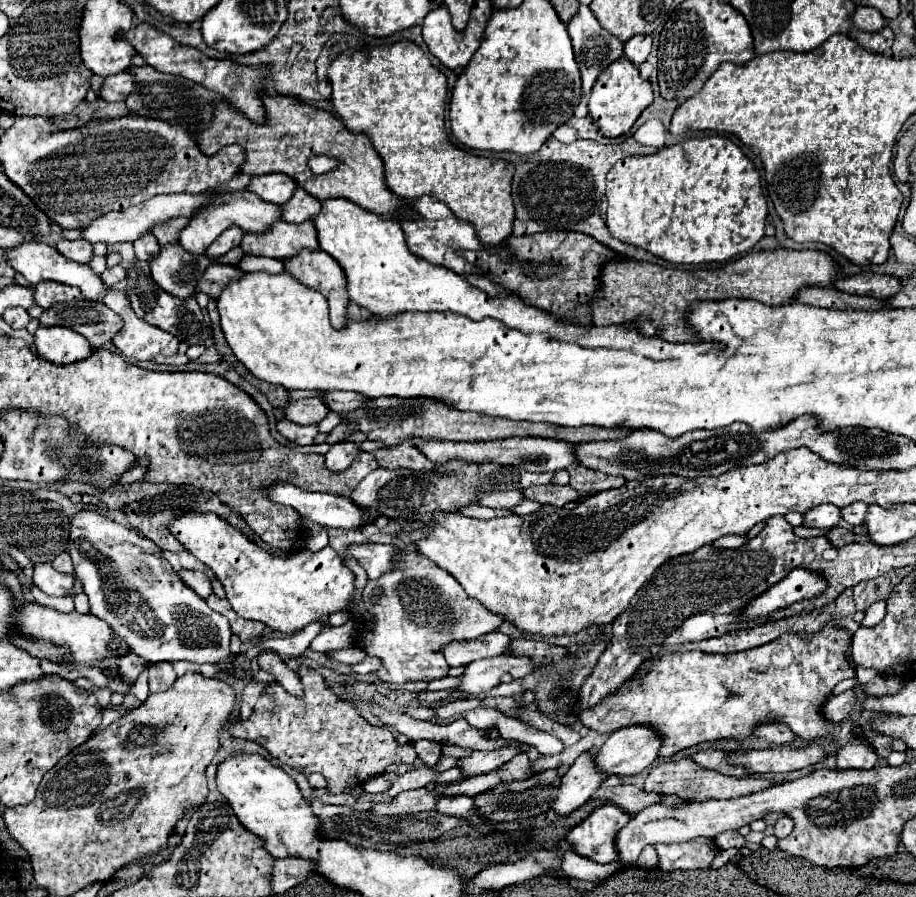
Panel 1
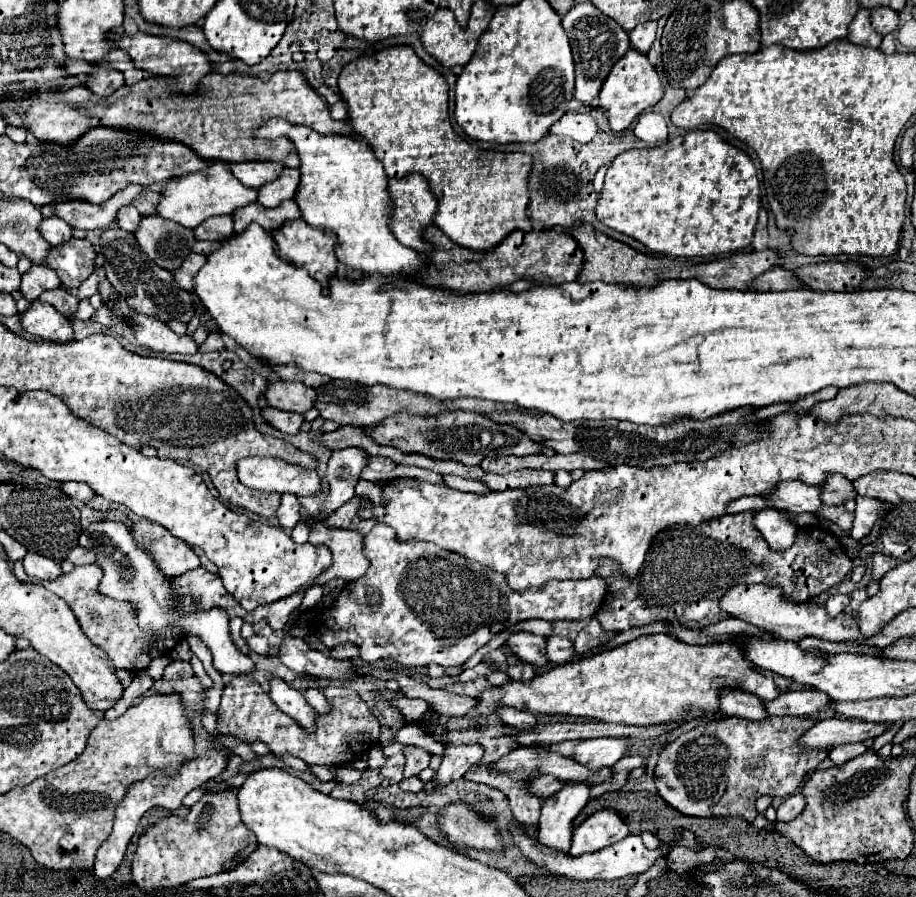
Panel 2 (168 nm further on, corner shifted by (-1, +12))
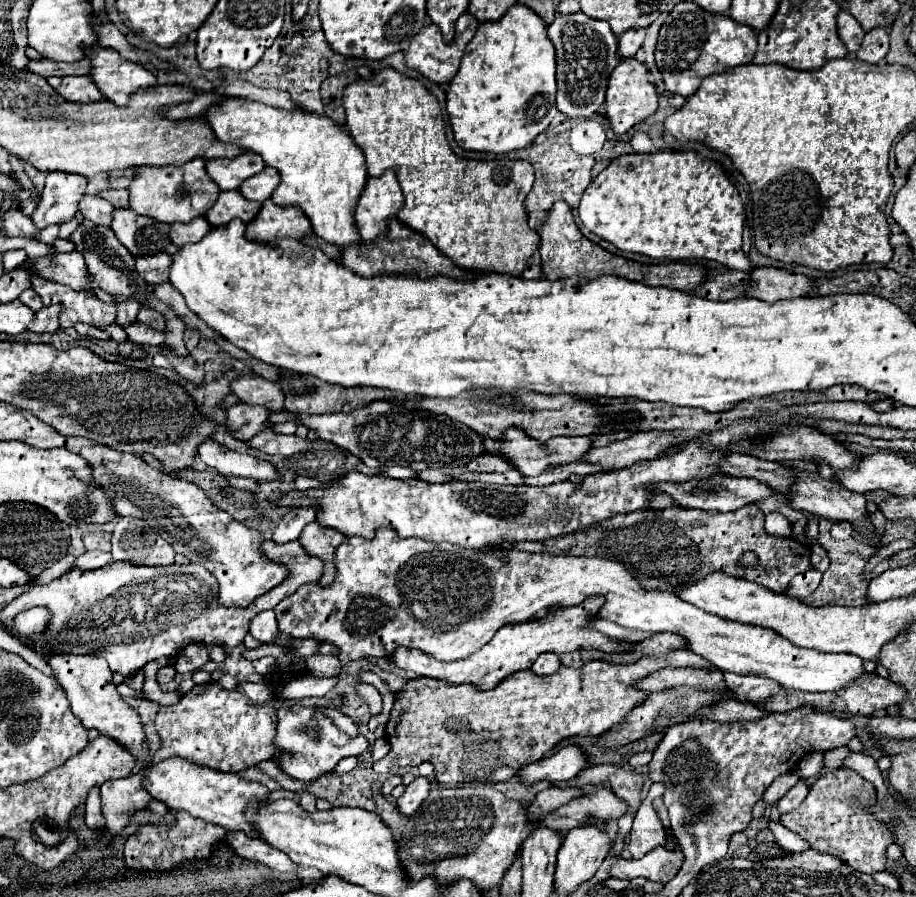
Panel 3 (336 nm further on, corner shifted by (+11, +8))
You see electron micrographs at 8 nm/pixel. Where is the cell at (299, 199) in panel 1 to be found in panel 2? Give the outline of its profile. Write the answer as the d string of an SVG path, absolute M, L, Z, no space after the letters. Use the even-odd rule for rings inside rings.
M285 168L275 182L259 188L259 200L257 202L267 206L267 208L275 208L285 200L293 200L297 186L299 186L299 180L301 180L299 170Z

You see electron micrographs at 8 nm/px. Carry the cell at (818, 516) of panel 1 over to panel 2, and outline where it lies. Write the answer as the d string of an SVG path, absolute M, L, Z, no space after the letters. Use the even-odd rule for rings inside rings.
M799 480L779 484L779 488L771 496L765 496L765 498L769 500L771 506L791 510L793 514L803 514L803 512L817 514L823 506L819 488L811 488Z

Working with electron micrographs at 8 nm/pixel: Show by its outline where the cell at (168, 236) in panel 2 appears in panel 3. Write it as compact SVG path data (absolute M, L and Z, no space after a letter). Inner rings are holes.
M131 208L113 210L111 230L133 256L147 256L161 252L171 242L169 226L165 222L139 216Z

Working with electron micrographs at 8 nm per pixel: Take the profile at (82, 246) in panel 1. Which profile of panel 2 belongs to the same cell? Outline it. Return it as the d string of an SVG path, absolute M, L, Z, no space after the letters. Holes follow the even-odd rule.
M53 216L53 218L43 218L39 230L41 230L41 236L43 236L51 246L69 242L69 240L73 238L73 228L71 228L69 224L65 224L63 220L59 220L57 216Z

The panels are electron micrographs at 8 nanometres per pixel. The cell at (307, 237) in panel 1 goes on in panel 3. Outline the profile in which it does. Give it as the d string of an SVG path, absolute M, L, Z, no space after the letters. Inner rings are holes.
M239 190L221 192L217 202L205 212L205 218L207 218L207 222L211 226L223 226L233 218L239 218L239 220L243 220L247 224L257 216L259 208L261 208L259 202L245 200Z

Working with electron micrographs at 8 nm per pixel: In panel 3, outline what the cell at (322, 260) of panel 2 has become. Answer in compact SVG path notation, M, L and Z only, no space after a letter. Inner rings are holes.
M265 200L259 216L255 222L247 224L245 236L249 240L275 244L279 238L295 238L303 240L303 236L311 234L311 224L299 208L283 208L279 204L273 204L273 200Z

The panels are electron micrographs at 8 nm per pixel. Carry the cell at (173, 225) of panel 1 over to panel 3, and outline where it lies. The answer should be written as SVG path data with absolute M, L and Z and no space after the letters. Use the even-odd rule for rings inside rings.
M107 188L99 192L101 198L109 200L115 208L127 208L129 206L129 192L127 190L115 190L115 188Z

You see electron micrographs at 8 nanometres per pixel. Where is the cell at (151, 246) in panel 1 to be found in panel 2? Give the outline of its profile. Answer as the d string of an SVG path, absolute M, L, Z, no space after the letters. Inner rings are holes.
M127 206L127 208L119 210L117 224L119 224L119 228L123 228L127 232L135 232L139 228L139 218L141 218L141 214L133 206Z

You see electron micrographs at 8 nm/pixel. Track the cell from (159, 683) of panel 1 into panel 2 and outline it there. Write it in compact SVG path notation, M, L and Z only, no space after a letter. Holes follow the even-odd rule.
M175 660L171 662L165 672L163 672L163 680L175 680L175 678L183 678L183 676L191 676L193 674L193 668L189 662L181 662L181 660Z

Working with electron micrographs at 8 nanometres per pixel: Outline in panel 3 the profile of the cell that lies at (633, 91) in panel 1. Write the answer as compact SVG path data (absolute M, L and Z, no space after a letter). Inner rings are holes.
M635 58L621 60L609 78L605 104L607 104L607 118L615 134L625 134L635 124L653 116L657 112L657 92L655 86L649 82L649 70L645 68L645 64L637 62Z

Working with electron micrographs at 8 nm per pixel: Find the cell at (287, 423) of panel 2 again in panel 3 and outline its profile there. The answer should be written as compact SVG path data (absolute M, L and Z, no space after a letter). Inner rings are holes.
M239 402L231 408L227 408L225 426L233 438L251 440L251 436L255 436L255 432L261 432L263 428L271 426L267 422L267 416L269 416L269 410L263 406L247 406L247 404Z

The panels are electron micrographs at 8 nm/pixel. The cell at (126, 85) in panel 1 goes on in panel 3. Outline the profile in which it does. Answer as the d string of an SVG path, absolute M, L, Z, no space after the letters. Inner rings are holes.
M67 76L61 80L57 86L57 92L67 100L67 102L77 102L77 104L89 104L89 102L99 102L103 96L95 88L89 76Z

